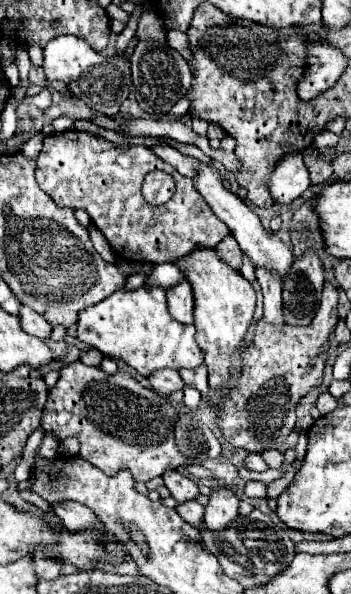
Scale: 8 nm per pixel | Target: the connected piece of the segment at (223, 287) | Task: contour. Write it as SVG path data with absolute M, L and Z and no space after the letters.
M200 248L184 260L176 260L184 268L184 278L192 284L194 292L194 326L196 342L204 352L204 362L208 366L208 382L214 390L226 390L230 380L230 360L240 350L244 334L252 322L256 292L252 284L232 266L222 264L214 248Z

